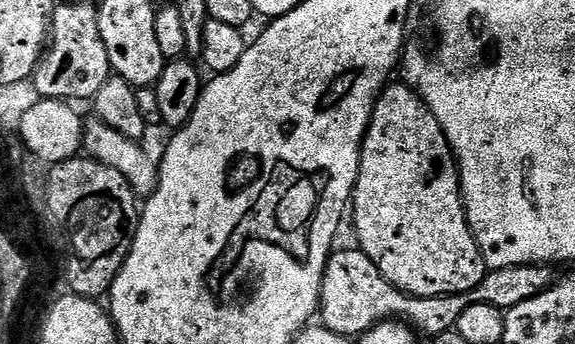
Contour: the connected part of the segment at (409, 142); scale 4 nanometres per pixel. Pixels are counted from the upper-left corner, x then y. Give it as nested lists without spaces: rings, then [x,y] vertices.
[[[407,84],[399,85],[385,86],[380,97],[376,99],[376,106],[372,109],[372,119],[367,132],[364,133],[364,143],[360,149],[360,175],[350,203],[350,222],[352,218],[353,224],[356,225],[356,238],[360,241],[357,242],[359,249],[363,250],[366,256],[370,256],[370,260],[378,268],[378,272],[382,272],[382,276],[386,276],[386,280],[390,280],[390,284],[394,284],[398,289],[404,290],[414,298],[470,292],[475,286],[482,284],[486,267],[476,238],[473,236],[471,228],[468,227],[464,198],[460,195],[460,168],[456,164],[456,155],[452,153],[452,146],[446,140],[446,136],[442,132],[442,124],[438,124],[434,112],[430,112],[430,108],[421,100],[413,87]]]

